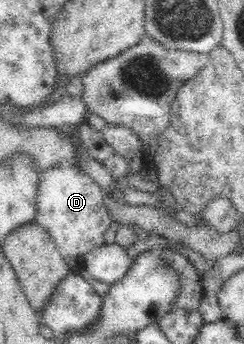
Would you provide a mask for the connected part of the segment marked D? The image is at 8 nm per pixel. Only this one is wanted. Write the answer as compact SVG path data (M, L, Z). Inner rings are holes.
M53 166L40 174L34 219L48 231L71 272L83 269L87 254L104 244L105 232L112 220L103 202L103 193L79 166Z

